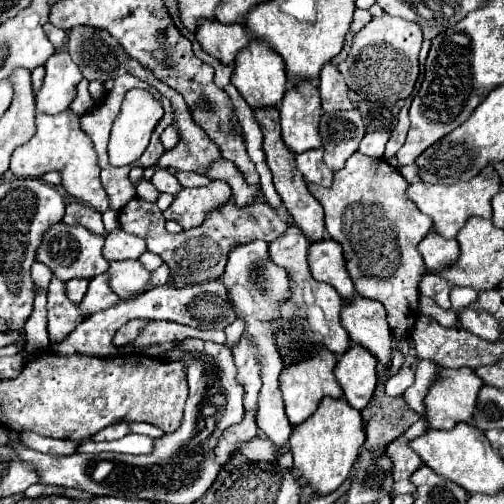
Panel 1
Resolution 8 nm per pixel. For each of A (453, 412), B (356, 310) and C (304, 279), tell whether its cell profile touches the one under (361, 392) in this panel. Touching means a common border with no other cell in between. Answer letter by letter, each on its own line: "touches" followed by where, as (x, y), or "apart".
A: apart
B: touches (368, 352)
C: touches (346, 350)

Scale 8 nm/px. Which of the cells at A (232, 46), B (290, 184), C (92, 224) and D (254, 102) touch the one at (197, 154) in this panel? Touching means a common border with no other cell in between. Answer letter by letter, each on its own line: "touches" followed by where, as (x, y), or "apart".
A: apart
B: apart
C: apart
D: apart

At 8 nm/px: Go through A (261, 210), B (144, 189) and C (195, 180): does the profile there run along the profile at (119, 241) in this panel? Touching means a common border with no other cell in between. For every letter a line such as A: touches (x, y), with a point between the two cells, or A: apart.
A: touches (135, 234)
B: apart
C: apart

